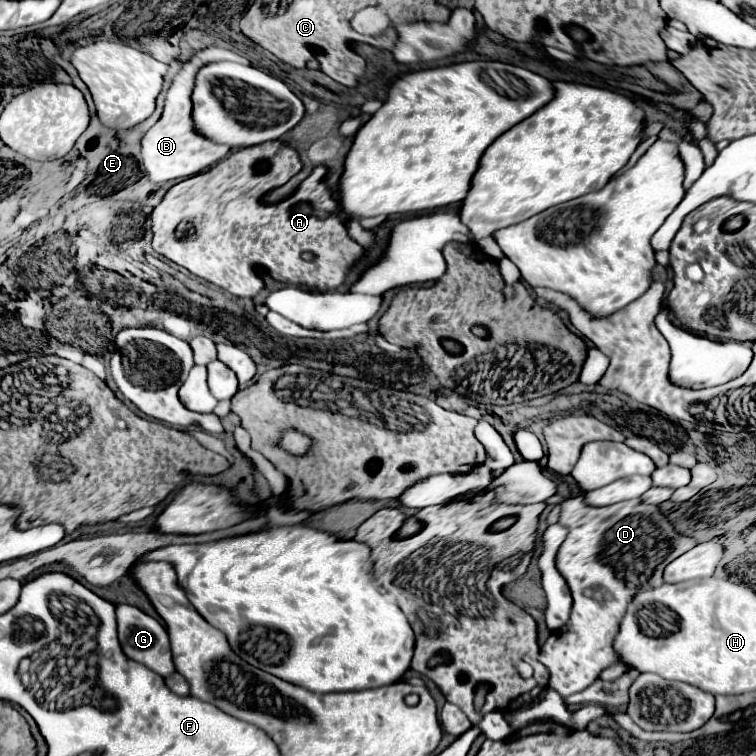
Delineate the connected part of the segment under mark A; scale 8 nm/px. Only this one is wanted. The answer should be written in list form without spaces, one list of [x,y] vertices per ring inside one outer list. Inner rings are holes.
[[[278,140],[232,152],[208,172],[190,176],[166,192],[164,200],[152,210],[150,216],[154,250],[174,264],[186,268],[200,280],[206,280],[240,298],[254,298],[264,288],[262,274],[268,274],[276,282],[306,290],[336,290],[344,284],[348,270],[356,264],[356,260],[364,256],[364,250],[354,244],[354,240],[348,236],[346,224],[338,218],[336,202],[332,200],[332,194],[324,182],[326,168],[314,168],[292,196],[280,202],[268,200],[270,190],[284,186],[302,168],[304,166],[298,152],[282,146]],[[306,252],[314,254],[314,258],[302,258]]]

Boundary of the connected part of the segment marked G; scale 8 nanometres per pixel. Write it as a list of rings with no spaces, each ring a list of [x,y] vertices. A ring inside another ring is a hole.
[[[118,604],[116,618],[118,618],[118,638],[120,638],[124,654],[136,662],[146,664],[150,670],[158,672],[164,678],[170,676],[174,672],[174,664],[172,664],[168,632],[164,630],[164,626],[160,626],[156,618],[144,614],[140,608],[130,606],[130,604]]]

